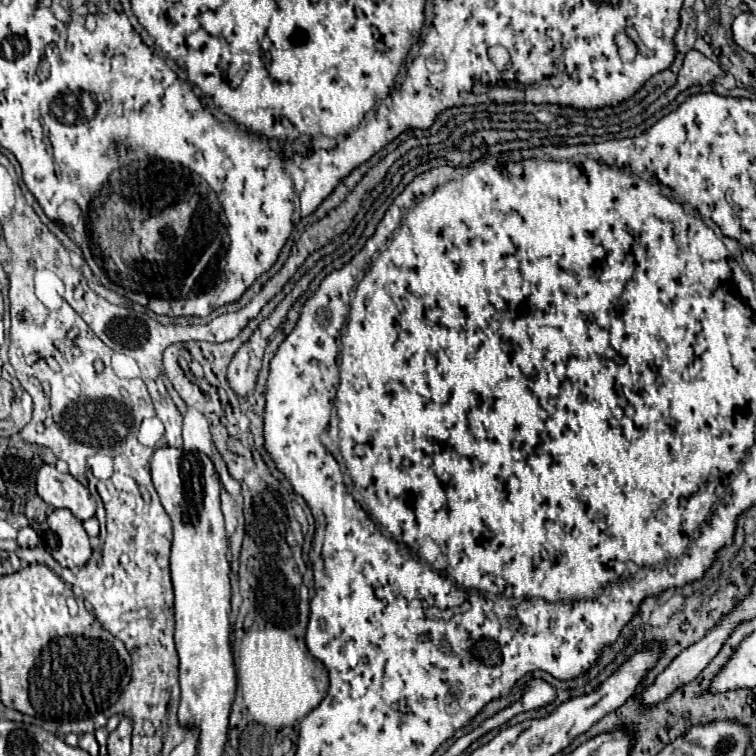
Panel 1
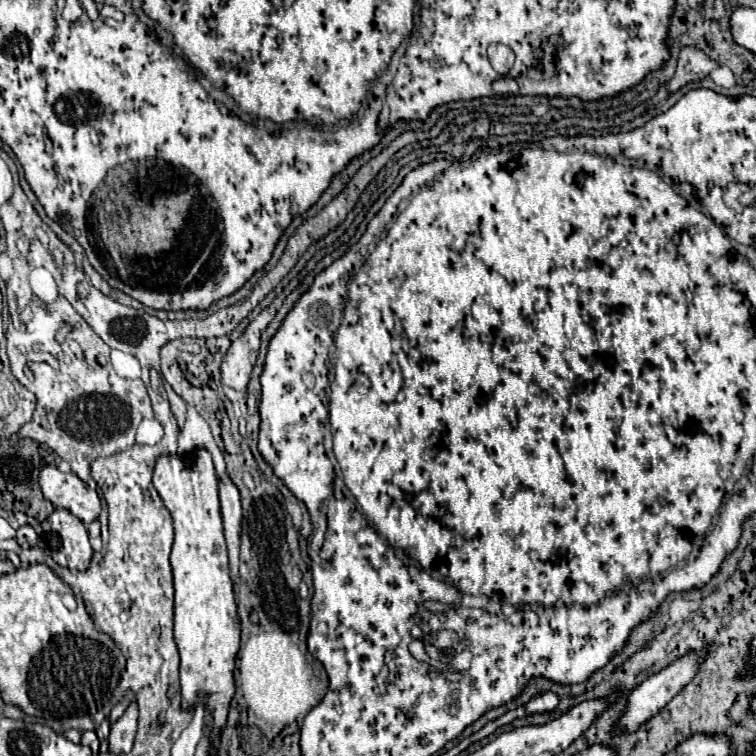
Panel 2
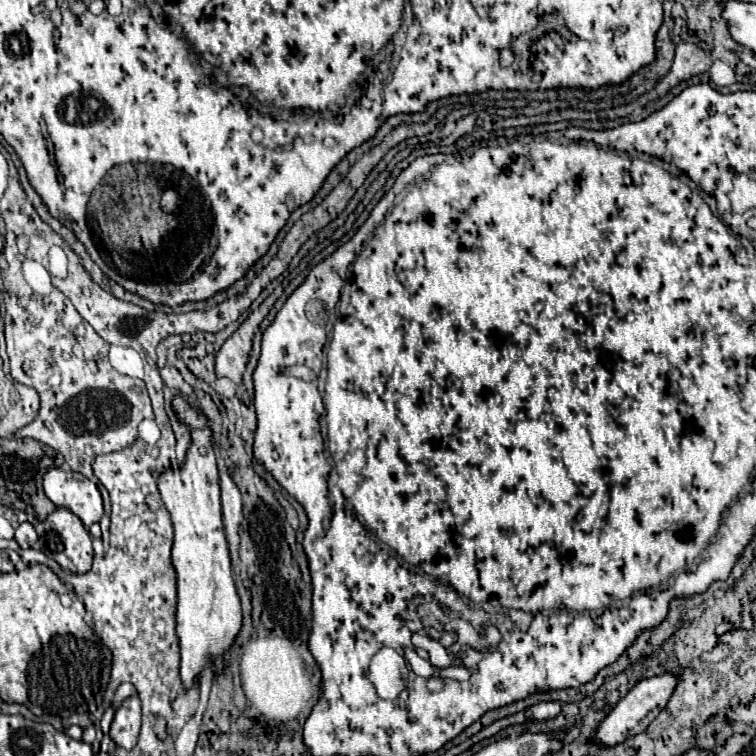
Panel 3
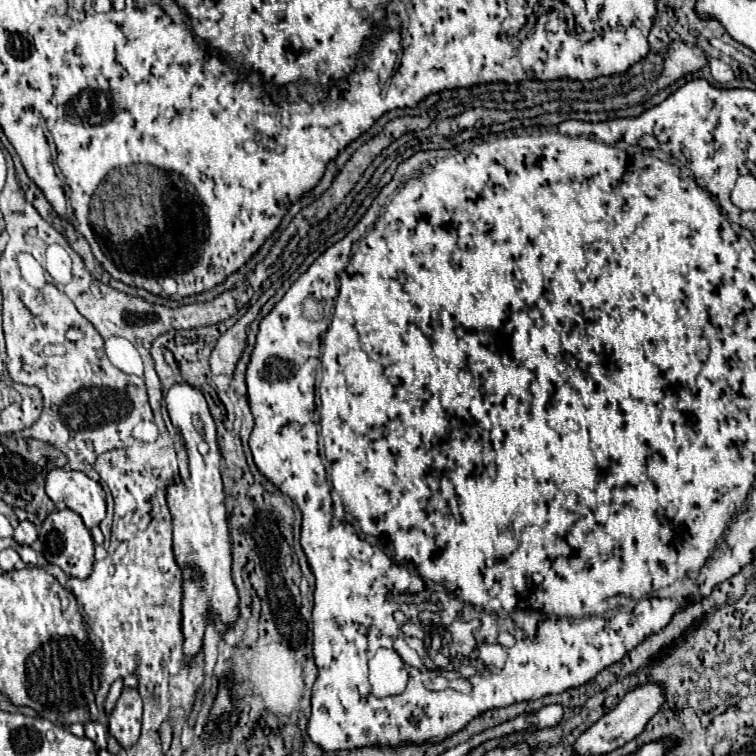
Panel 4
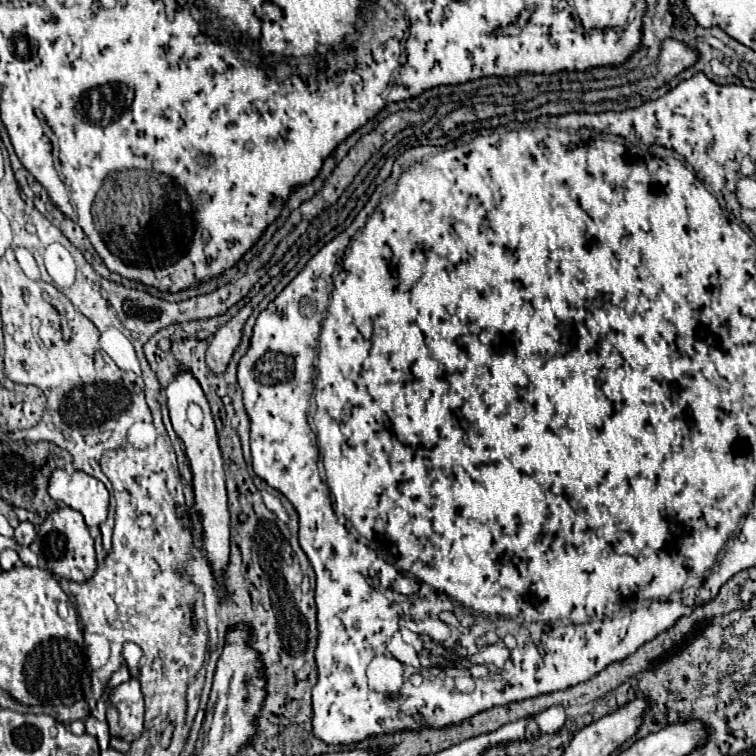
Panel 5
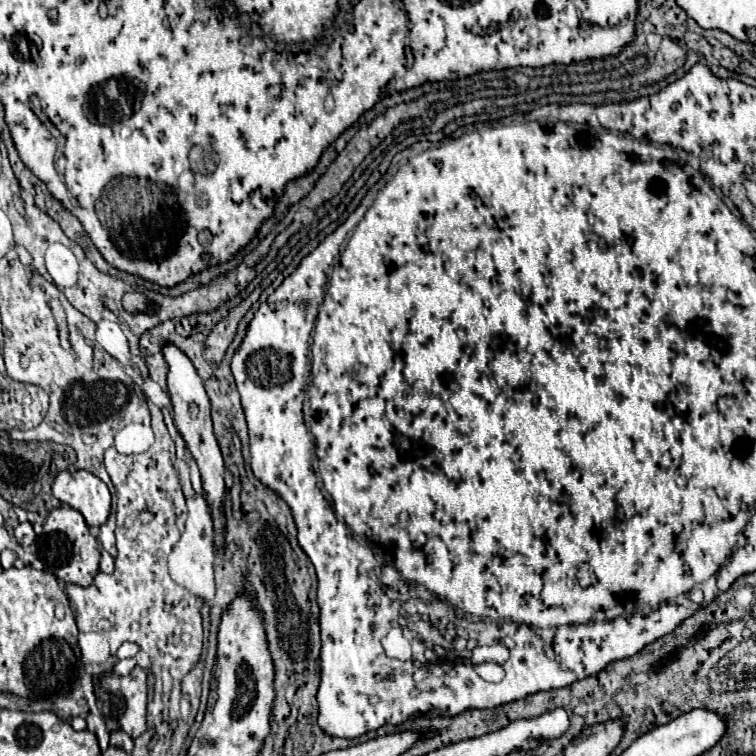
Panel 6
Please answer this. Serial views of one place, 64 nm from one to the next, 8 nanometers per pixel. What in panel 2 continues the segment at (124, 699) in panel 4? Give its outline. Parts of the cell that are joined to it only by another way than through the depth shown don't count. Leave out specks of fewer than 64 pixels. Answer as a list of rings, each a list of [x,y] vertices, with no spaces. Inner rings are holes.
[[[130,702],[130,706],[124,710],[124,714],[110,728],[108,740],[110,740],[112,754],[120,754],[120,752],[128,754],[132,750],[136,726],[138,726],[138,706],[136,706],[136,702]]]

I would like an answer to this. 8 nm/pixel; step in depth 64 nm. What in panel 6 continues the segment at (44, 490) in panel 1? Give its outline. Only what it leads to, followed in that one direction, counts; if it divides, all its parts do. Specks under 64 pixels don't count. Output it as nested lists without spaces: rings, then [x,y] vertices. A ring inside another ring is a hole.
[[[60,472],[52,484],[52,494],[70,508],[82,512],[90,528],[98,528],[108,520],[110,514],[110,492],[108,486],[92,472]]]

